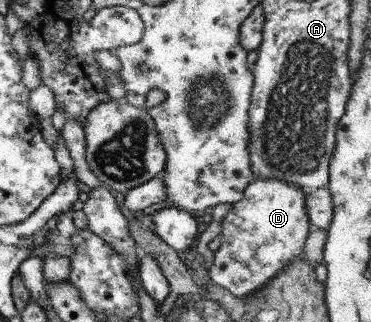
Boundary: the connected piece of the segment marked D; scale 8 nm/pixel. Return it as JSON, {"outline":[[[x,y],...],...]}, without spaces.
{"outline":[[[255,179],[251,182],[244,189],[244,197],[234,203],[232,209],[219,222],[223,242],[215,252],[213,264],[209,269],[208,275],[212,282],[242,300],[267,287],[280,271],[284,273],[284,269],[288,269],[294,257],[303,255],[305,242],[313,229],[306,213],[304,199],[305,194],[300,187],[278,179]]]}

